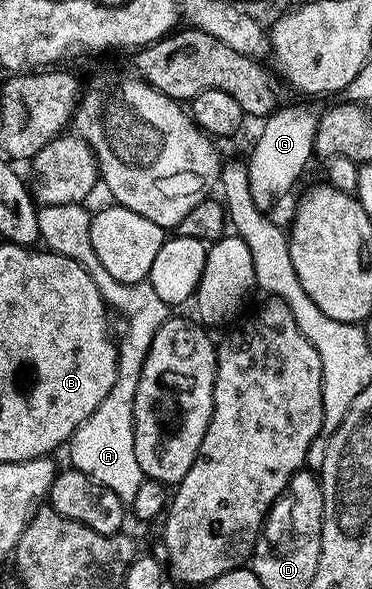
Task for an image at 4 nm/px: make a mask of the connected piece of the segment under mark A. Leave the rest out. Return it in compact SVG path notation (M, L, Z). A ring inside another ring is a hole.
M79 203L75 209L57 209L55 205L44 205L39 208L38 232L41 244L51 253L59 253L68 259L76 259L88 275L92 275L92 283L100 287L100 295L107 306L115 314L118 313L126 320L126 334L121 334L118 341L118 374L116 383L108 395L104 395L104 403L80 423L73 437L68 442L70 449L69 464L84 475L96 479L108 491L116 491L123 503L133 502L137 489L140 487L143 475L140 465L136 463L134 454L134 400L136 387L140 379L140 371L144 367L144 359L152 347L152 339L156 339L156 331L172 315L171 306L166 305L150 282L142 280L136 283L118 282L111 272L97 258L92 247L92 235L89 234L91 210Z

